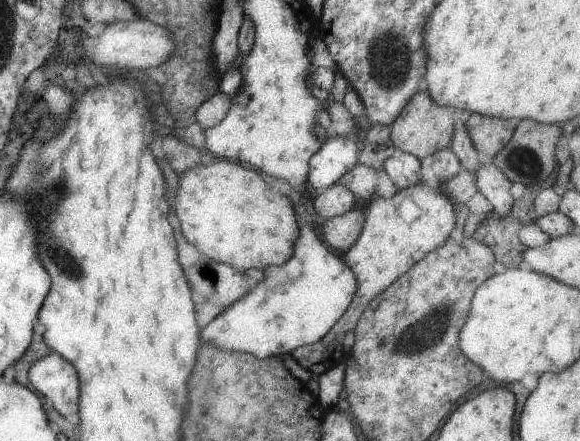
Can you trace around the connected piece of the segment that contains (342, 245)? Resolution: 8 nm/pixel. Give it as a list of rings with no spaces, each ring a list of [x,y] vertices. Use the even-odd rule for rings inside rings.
[[[348,210],[342,216],[328,218],[321,227],[323,241],[334,250],[346,252],[361,234],[365,214],[362,210]]]

